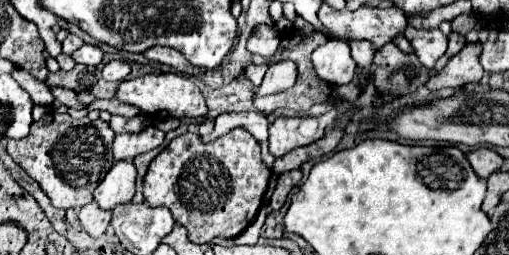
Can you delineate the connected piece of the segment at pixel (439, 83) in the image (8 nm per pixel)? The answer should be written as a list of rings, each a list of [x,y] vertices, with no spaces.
[[[481,42],[475,44],[465,44],[463,50],[459,50],[455,56],[449,58],[445,68],[431,76],[427,82],[429,90],[439,90],[439,88],[461,88],[471,82],[479,82],[483,78],[483,68],[479,62],[481,56]]]

